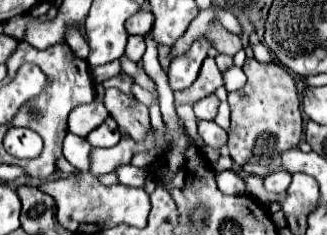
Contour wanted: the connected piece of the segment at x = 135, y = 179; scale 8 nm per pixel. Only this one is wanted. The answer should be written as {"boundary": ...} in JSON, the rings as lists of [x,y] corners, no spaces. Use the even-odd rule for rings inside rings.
{"boundary":[[[131,164],[120,165],[116,167],[116,175],[120,183],[128,183],[130,187],[144,187],[144,179],[146,179],[146,171],[132,167]]]}

